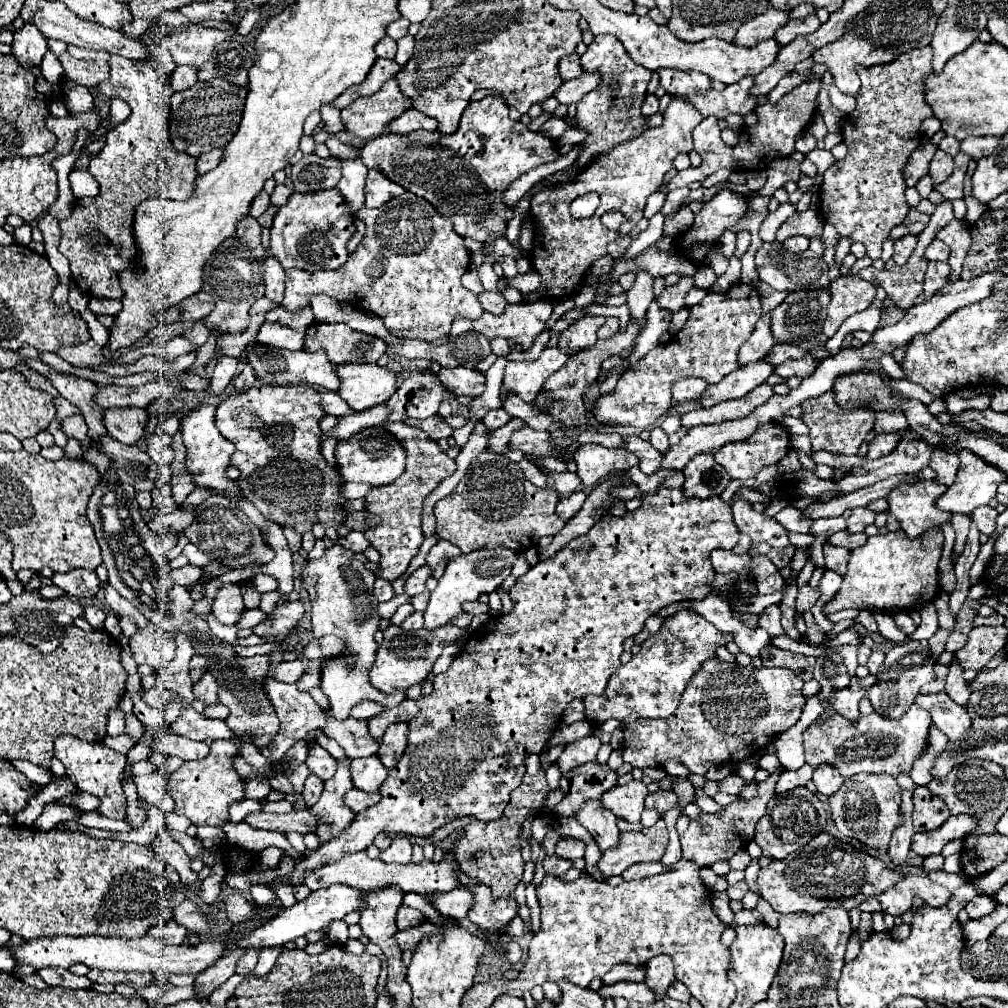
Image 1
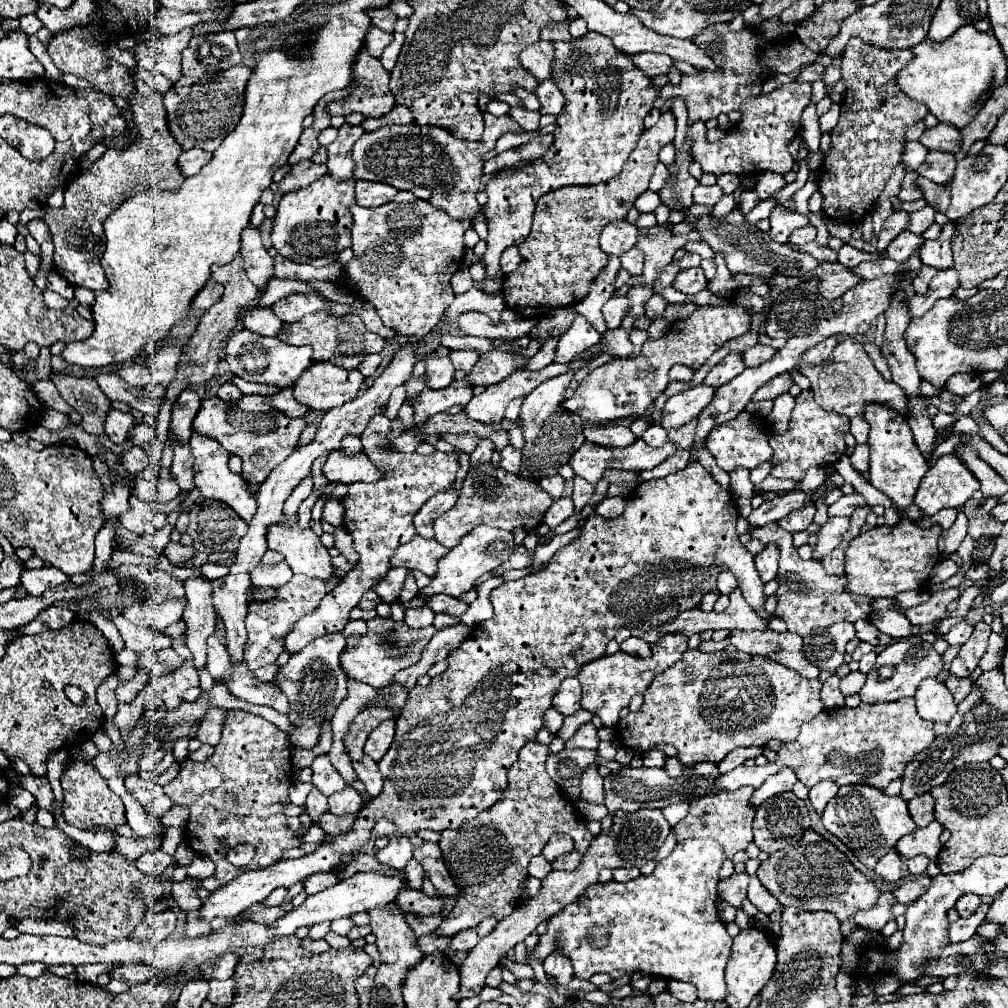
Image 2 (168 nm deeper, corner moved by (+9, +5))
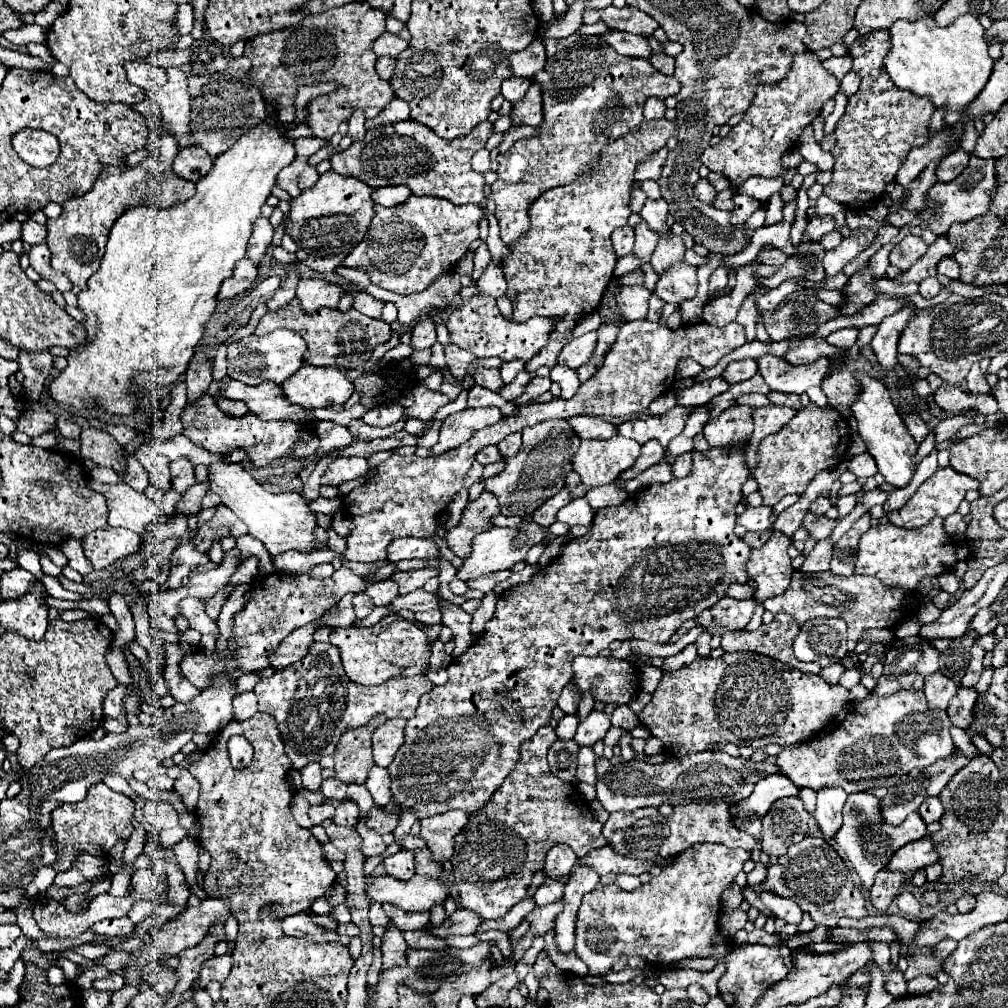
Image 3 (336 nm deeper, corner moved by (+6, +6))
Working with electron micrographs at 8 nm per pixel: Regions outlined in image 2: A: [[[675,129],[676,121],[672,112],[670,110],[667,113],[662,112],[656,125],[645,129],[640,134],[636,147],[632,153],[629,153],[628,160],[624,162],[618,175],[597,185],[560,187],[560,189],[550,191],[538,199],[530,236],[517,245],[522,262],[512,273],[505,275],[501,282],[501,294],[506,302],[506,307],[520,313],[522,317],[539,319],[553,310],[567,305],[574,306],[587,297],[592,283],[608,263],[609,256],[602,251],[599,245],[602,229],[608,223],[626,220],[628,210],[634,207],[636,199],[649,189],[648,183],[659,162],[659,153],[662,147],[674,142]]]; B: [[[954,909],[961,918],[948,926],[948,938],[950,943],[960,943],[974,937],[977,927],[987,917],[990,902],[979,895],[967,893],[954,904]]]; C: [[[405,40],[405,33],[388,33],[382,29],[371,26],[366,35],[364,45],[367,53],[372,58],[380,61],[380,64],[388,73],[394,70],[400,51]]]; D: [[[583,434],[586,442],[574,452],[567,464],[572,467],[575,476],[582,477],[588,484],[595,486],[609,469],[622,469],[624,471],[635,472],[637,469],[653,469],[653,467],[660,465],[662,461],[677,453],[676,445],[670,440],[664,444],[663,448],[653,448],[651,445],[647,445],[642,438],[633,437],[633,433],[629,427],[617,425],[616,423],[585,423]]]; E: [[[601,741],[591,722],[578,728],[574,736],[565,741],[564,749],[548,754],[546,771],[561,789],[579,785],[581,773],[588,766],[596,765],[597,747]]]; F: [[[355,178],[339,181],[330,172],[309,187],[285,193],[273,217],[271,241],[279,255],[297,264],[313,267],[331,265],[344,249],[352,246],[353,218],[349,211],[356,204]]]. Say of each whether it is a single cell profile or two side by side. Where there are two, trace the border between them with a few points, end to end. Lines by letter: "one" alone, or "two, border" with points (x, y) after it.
A: one
B: two, border (984, 900), (969, 916), (961, 918)
C: two, border (393, 33), (392, 40), (383, 49), (379, 59)
D: two, border (637, 438), (623, 447), (603, 446), (586, 441)
E: two, border (564, 746), (580, 747), (596, 750)
F: one

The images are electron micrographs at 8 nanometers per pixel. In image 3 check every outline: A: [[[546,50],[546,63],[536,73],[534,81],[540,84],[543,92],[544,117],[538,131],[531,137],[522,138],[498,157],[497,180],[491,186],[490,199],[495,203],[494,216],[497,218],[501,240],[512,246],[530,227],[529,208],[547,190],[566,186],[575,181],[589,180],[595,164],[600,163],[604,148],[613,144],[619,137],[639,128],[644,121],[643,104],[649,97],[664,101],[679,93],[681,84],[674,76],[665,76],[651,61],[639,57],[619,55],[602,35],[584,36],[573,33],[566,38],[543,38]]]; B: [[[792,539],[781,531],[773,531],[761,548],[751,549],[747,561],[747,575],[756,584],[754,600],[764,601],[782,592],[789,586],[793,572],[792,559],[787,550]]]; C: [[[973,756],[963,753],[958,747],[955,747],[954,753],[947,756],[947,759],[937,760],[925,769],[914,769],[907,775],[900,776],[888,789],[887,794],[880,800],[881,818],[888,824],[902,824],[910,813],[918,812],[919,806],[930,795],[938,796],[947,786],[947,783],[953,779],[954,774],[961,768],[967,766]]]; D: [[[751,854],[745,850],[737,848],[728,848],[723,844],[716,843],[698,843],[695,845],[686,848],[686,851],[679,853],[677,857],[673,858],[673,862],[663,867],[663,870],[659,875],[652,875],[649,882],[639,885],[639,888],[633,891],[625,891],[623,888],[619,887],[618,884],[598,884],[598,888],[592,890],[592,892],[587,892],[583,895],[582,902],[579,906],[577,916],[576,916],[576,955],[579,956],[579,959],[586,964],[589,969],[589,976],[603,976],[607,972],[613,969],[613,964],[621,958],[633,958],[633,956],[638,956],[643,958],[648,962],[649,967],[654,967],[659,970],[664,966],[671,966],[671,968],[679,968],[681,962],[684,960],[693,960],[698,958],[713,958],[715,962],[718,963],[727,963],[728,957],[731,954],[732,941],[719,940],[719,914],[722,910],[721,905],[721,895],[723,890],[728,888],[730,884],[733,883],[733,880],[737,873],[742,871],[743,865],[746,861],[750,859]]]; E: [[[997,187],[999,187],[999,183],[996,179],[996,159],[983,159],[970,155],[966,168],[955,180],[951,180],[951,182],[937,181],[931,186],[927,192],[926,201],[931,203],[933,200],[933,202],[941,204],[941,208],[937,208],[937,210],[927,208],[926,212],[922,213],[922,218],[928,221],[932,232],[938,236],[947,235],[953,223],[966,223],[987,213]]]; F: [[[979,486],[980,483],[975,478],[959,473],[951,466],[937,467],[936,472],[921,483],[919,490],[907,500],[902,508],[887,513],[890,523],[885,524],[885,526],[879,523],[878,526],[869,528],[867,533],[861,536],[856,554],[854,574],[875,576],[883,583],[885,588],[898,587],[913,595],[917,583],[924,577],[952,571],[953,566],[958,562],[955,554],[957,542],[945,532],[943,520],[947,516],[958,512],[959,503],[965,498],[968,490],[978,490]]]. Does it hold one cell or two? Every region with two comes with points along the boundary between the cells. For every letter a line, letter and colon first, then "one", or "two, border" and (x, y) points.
A: one
B: one
C: one
D: one
E: one
F: two, border (943, 519), (940, 516), (936, 516), (919, 527), (910, 528), (890, 523)

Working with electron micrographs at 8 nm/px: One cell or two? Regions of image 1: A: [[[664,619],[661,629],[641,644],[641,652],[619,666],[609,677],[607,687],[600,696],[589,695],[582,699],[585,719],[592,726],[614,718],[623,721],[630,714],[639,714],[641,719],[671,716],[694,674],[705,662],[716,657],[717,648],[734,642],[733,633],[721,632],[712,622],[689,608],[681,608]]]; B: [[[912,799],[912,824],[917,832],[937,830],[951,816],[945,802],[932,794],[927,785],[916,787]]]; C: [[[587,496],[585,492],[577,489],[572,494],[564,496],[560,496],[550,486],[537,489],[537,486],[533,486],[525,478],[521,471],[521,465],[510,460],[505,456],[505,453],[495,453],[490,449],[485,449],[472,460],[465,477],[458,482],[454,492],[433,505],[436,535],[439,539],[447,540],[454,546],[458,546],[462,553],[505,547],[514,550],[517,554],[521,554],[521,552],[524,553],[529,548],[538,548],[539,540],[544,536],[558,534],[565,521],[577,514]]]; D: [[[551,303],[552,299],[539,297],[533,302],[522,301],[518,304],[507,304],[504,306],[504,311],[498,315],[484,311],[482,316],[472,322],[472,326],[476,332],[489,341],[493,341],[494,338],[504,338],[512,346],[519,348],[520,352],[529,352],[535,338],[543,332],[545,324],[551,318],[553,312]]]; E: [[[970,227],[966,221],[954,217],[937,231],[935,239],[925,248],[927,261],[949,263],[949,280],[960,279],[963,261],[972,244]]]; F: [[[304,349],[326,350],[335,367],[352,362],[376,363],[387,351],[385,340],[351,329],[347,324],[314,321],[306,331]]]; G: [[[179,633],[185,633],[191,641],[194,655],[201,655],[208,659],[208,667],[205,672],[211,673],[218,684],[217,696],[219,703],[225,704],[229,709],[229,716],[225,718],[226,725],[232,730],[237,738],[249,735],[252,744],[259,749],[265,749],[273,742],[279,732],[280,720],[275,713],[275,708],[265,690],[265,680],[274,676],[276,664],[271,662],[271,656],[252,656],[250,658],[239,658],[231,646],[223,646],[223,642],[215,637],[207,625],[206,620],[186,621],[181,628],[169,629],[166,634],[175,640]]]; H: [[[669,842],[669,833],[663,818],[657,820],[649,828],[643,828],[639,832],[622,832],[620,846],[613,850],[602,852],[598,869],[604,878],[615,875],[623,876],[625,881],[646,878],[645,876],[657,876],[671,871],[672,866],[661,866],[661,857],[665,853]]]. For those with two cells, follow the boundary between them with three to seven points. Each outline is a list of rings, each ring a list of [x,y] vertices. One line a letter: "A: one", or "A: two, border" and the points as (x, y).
A: one
B: one
C: two, border (561, 496), (555, 504), (554, 511), (565, 520)
D: one
E: two, border (936, 237), (949, 248), (947, 261)
F: one
G: one
H: two, border (658, 861), (631, 863), (619, 874)

